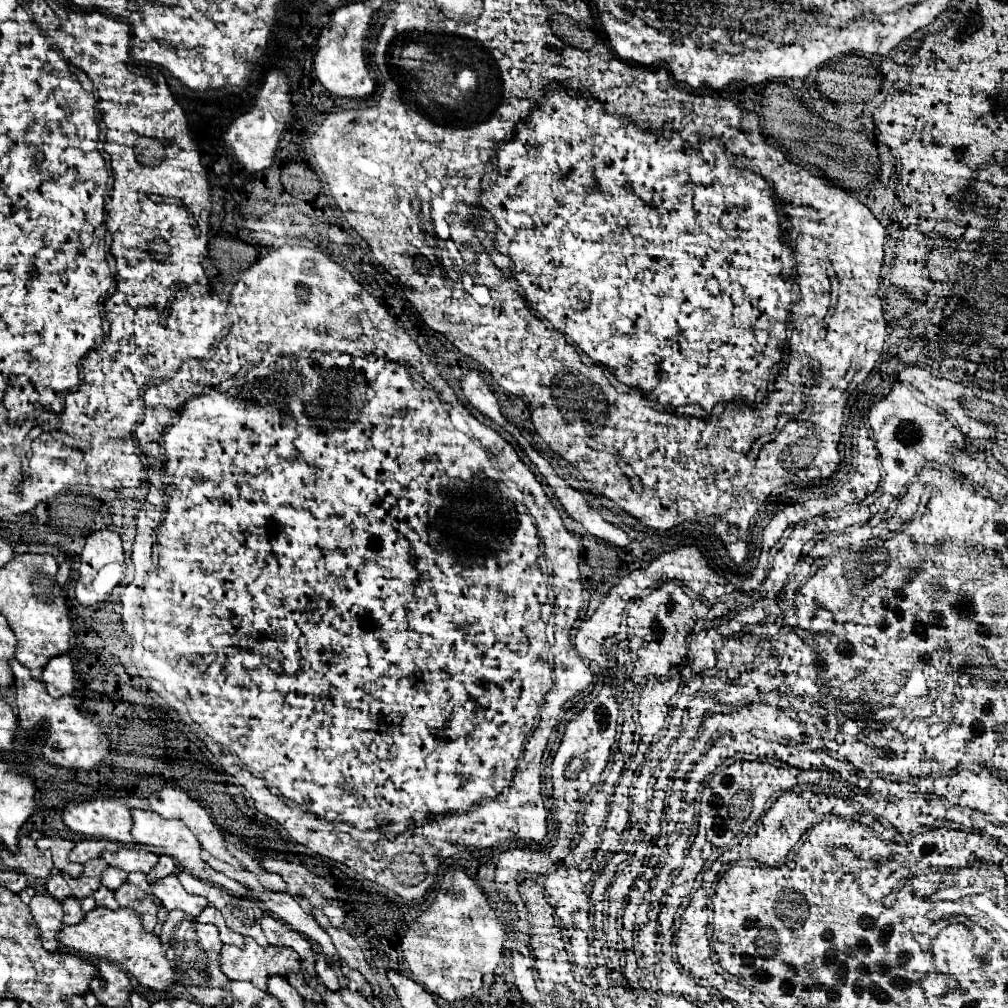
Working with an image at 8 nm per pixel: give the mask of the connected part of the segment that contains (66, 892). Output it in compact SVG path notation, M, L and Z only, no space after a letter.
M62 874L50 876L48 882L46 882L46 890L48 890L50 896L54 896L54 898L60 900L60 902L66 900L68 896L72 896L72 892L70 892L70 888L68 888L68 884L66 884L66 880L64 880Z

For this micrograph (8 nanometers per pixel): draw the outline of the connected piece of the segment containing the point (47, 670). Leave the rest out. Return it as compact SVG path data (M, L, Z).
M62 654L62 656L56 656L54 660L50 660L44 666L42 682L46 684L46 690L50 692L50 696L54 696L54 698L72 694L74 684L76 684L76 672L72 668L72 658L68 654Z

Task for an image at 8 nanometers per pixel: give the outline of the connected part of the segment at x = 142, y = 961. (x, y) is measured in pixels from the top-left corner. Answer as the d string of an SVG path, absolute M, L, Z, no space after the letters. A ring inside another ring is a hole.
M94 908L84 916L80 924L74 926L64 926L58 932L58 940L66 946L72 948L80 954L94 956L100 960L110 960L112 964L118 964L128 972L132 978L136 978L142 986L152 988L152 990L164 990L174 982L174 970L170 962L166 960L166 954L162 950L162 942L158 936L152 932L146 932L142 928L142 922L138 914L130 908L118 908L118 910L108 910L108 908Z

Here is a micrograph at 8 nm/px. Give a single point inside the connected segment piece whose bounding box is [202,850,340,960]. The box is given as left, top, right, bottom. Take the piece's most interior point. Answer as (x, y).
(282, 904)

